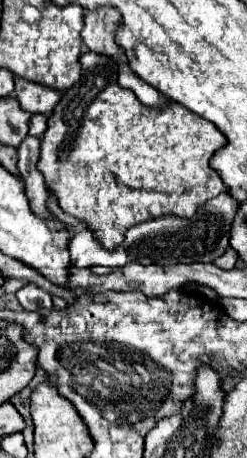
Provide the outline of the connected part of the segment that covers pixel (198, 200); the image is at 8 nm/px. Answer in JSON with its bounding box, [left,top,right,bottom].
[37,53,227,251]

